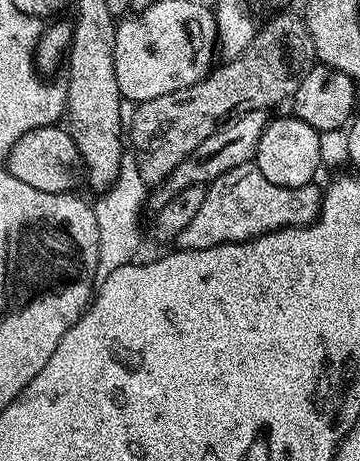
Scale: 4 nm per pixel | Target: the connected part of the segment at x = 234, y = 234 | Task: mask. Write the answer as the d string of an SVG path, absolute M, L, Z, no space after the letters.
M254 162L237 165L237 169L229 169L229 173L206 184L205 201L201 201L201 209L197 209L189 225L181 229L178 246L185 251L209 249L213 245L255 239L282 227L306 227L319 214L321 191L315 186L314 182L303 187L273 185L273 181L269 181L269 177L265 177Z

